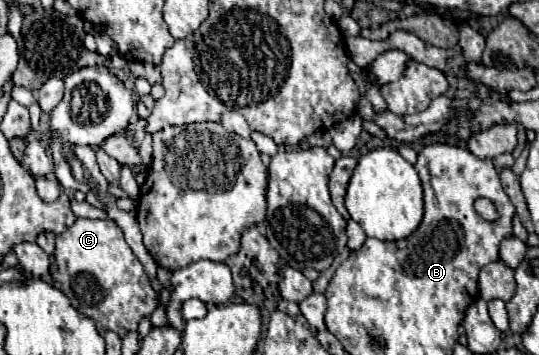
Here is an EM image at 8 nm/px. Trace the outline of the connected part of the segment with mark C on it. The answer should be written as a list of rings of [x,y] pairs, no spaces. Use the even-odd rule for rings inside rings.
[[[76,219],[72,227],[56,237],[56,251],[54,251],[54,273],[52,281],[58,289],[70,299],[70,305],[84,317],[90,317],[96,323],[98,333],[114,331],[118,337],[136,331],[142,317],[150,317],[156,309],[158,293],[152,287],[150,277],[146,275],[142,263],[128,247],[122,229],[112,219]]]

